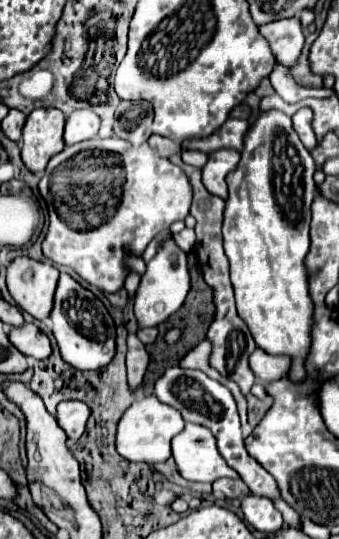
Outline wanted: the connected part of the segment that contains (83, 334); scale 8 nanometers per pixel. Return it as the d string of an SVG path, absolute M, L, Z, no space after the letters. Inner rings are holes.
M60 274L54 310L50 314L52 332L58 340L62 358L78 370L98 370L108 366L116 354L116 326L104 304L68 274Z

